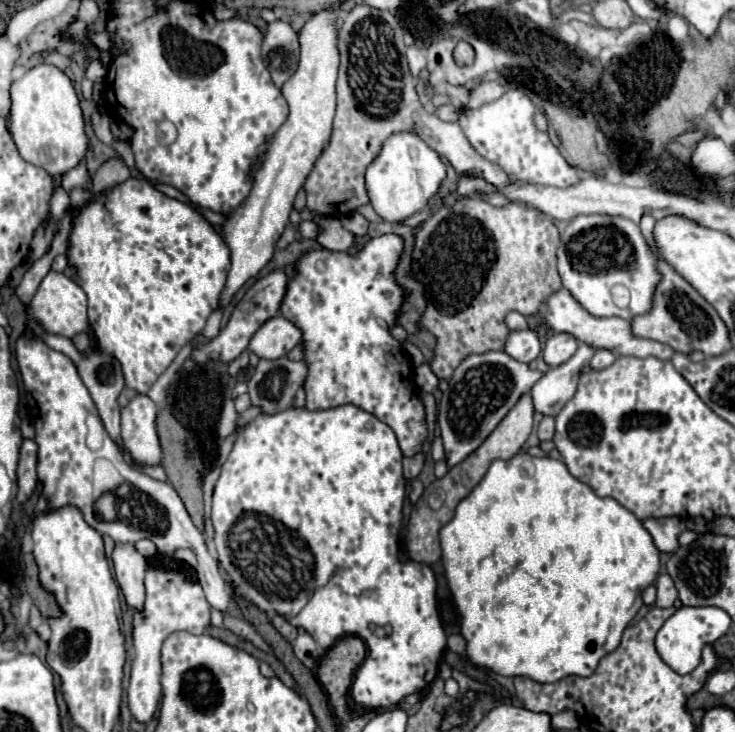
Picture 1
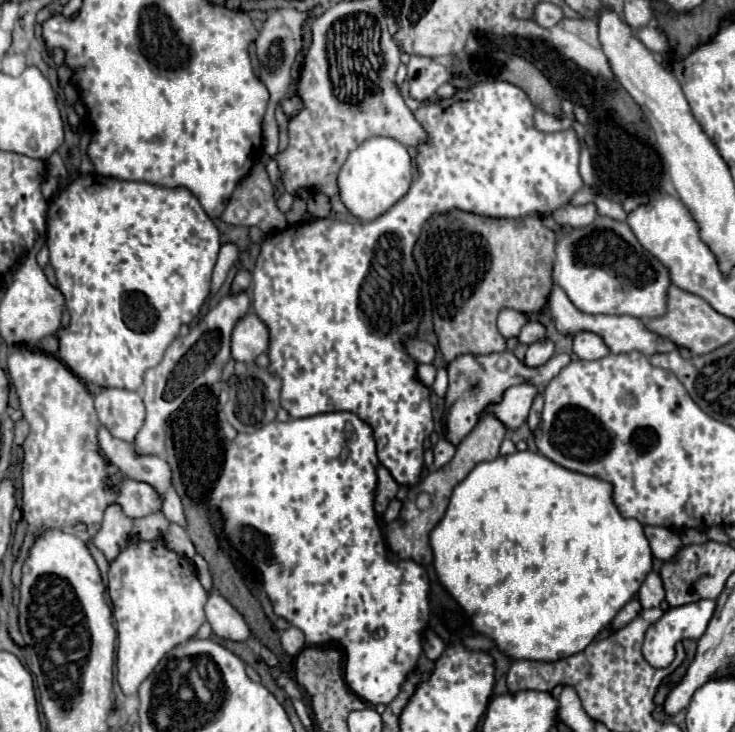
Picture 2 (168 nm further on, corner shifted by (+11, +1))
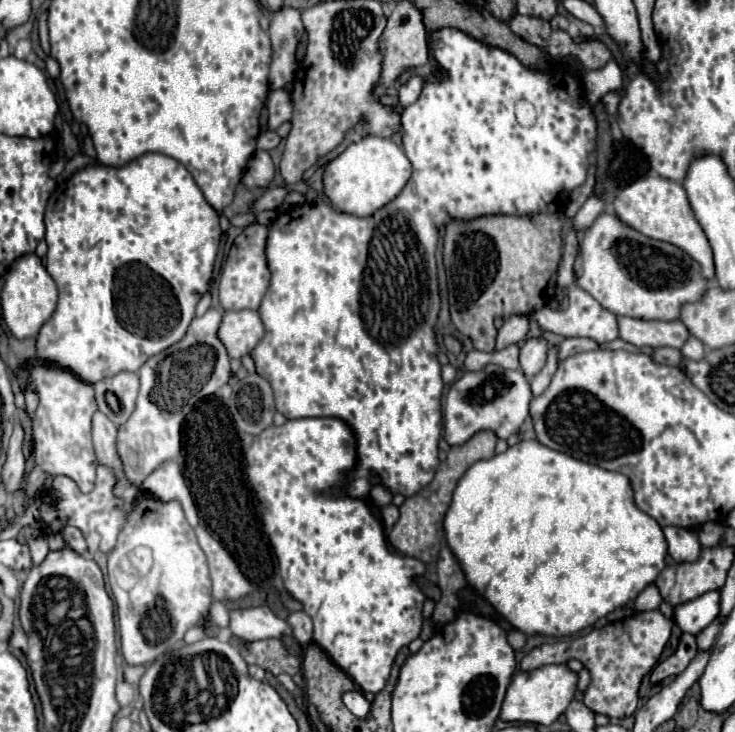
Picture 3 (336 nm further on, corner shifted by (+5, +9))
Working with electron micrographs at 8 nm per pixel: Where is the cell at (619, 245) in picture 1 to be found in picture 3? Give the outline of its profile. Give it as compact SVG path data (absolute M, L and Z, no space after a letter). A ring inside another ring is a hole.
M603 212L593 222L593 226L585 232L579 254L575 258L575 276L577 276L577 284L609 312L617 316L635 316L647 320L677 320L681 304L699 300L699 296L703 296L703 292L709 286L709 282L703 280L701 276L699 264L695 264L695 260L691 260L683 250L633 230L611 212Z

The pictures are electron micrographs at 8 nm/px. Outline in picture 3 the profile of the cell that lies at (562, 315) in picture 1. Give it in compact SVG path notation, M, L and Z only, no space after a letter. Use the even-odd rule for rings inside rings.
M619 316L619 338L643 348L661 348L661 346L671 346L671 348L681 348L685 340L689 338L687 328L683 328L681 320L643 320L643 318L629 318L629 316Z

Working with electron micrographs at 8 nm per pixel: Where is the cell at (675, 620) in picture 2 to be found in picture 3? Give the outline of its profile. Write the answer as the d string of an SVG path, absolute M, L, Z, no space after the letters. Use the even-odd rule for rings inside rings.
M705 592L703 596L683 602L675 606L673 610L673 620L683 632L697 634L707 624L711 624L719 616L719 592Z

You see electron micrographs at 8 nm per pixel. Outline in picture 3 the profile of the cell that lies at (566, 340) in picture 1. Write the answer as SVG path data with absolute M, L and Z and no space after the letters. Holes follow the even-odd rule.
M529 338L525 340L525 344L521 346L521 354L519 354L519 362L521 362L521 370L525 376L535 376L547 362L547 352L549 352L549 344L545 338Z

